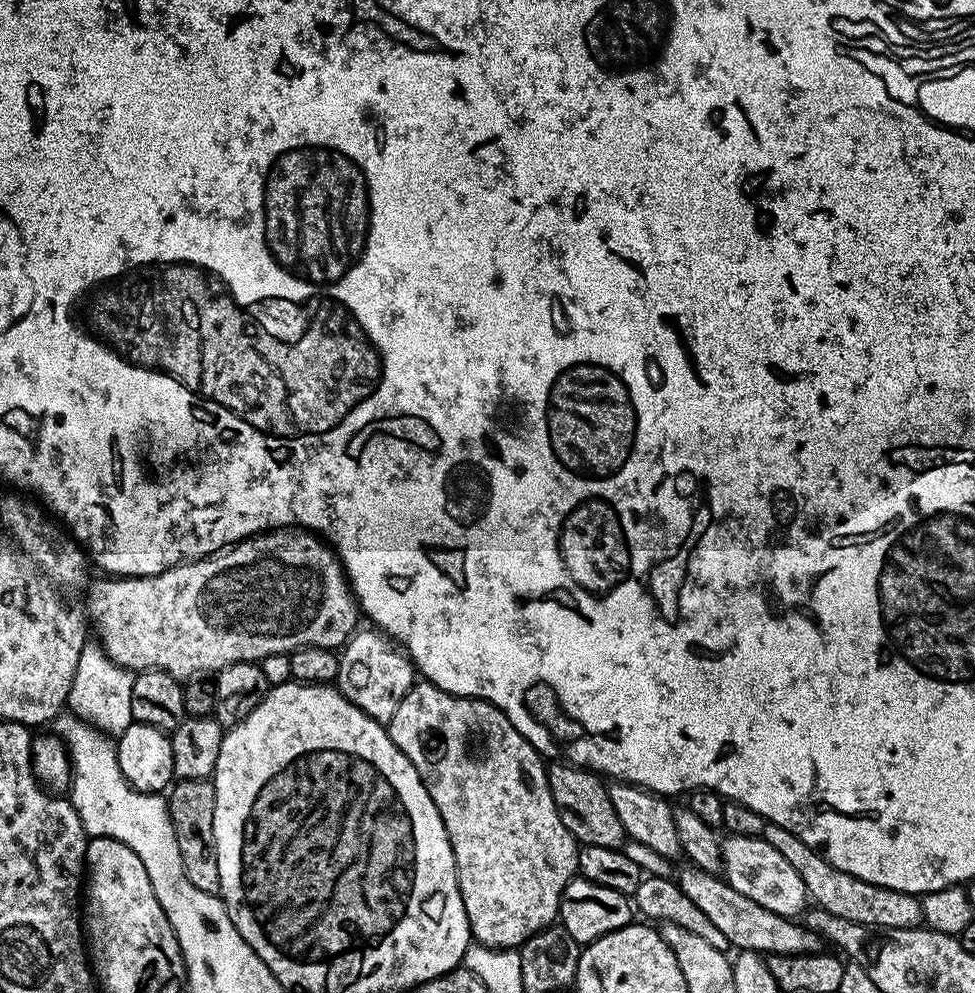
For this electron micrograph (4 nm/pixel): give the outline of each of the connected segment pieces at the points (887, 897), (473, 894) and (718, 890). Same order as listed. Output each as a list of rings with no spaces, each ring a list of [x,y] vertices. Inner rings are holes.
[[[765,823],[762,837],[802,878],[808,888],[808,895],[819,907],[830,910],[830,914],[838,914],[838,918],[846,918],[855,924],[871,926],[872,928],[919,928],[924,918],[924,905],[919,895],[911,892],[899,892],[883,888],[877,884],[866,882],[854,874],[846,874],[846,870],[838,870],[817,849],[806,846],[802,838],[790,834],[777,824]]]
[[[427,682],[413,683],[406,698],[398,702],[398,710],[394,710],[394,718],[386,727],[394,746],[398,746],[398,750],[402,750],[406,758],[410,758],[414,770],[418,770],[418,778],[422,778],[442,818],[454,854],[456,877],[462,902],[466,906],[466,918],[473,941],[485,944],[487,948],[516,950],[543,928],[553,927],[560,915],[562,894],[578,872],[578,842],[570,834],[570,830],[562,826],[562,818],[558,818],[558,810],[554,806],[554,798],[548,785],[538,784],[538,790],[532,792],[532,796],[536,798],[530,798],[530,790],[516,790],[520,788],[520,784],[508,782],[504,786],[504,782],[500,782],[500,776],[508,778],[510,774],[512,778],[512,772],[522,772],[524,768],[540,774],[546,767],[538,766],[542,758],[534,758],[536,751],[530,746],[530,742],[524,743],[524,762],[514,768],[514,758],[502,758],[504,754],[500,746],[500,712],[493,704],[488,704],[485,700],[473,700],[470,696],[455,696]],[[472,732],[485,735],[478,742],[479,747],[484,750],[483,763],[474,763],[469,756],[472,744],[467,739]]]
[[[684,866],[681,872],[679,869],[678,883],[682,894],[686,894],[686,898],[690,898],[690,902],[694,902],[694,906],[698,906],[698,910],[702,910],[702,914],[706,914],[706,918],[710,918],[710,922],[714,922],[714,926],[718,926],[718,931],[726,937],[733,949],[741,952],[752,951],[774,956],[778,954],[810,954],[811,952],[825,951],[826,941],[823,936],[819,936],[817,932],[805,927],[802,922],[793,917],[774,914],[774,910],[766,910],[766,906],[758,906],[758,902],[746,898],[746,894],[738,894],[738,890],[734,890],[734,886],[730,886],[728,881],[719,875],[704,872],[701,868]]]

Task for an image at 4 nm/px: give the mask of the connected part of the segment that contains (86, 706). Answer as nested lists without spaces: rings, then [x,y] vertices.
[[[88,642],[82,654],[78,654],[78,670],[74,670],[67,707],[71,715],[86,721],[100,732],[119,734],[134,723],[130,710],[130,694],[133,690],[133,673],[114,663],[99,642]]]

